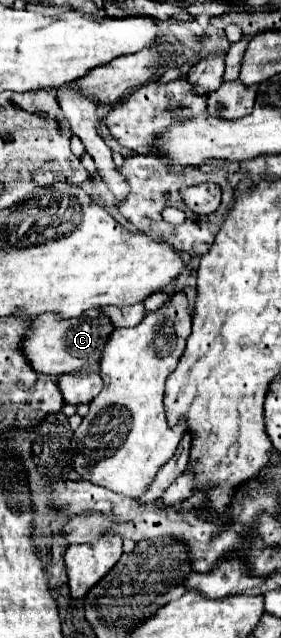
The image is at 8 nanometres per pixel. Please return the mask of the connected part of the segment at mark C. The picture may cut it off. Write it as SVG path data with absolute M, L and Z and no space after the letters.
M101 309L85 311L77 319L63 319L57 313L43 313L35 317L25 337L23 349L31 367L39 373L63 375L63 373L75 373L75 371L97 371L105 343L113 333L113 329L115 327L111 319L107 319Z

